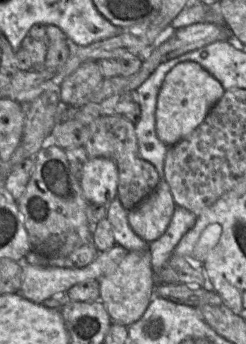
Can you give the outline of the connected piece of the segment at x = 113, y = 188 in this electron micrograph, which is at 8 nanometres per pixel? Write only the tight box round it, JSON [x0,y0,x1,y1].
[80,157,118,205]

